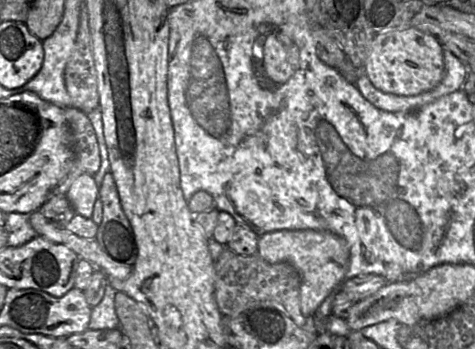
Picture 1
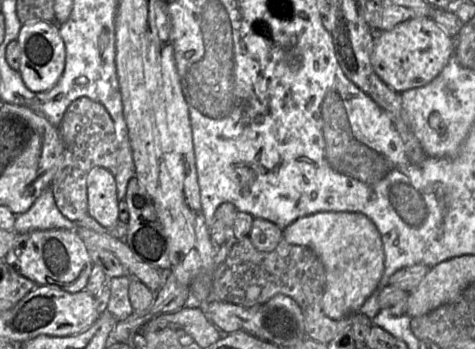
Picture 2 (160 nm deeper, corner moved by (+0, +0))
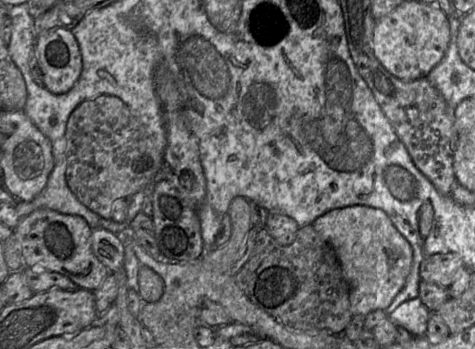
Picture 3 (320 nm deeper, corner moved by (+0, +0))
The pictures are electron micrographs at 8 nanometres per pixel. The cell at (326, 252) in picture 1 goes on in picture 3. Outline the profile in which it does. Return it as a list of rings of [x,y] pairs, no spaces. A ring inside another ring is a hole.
[[[354,205],[328,211],[319,216],[312,226],[336,253],[343,277],[349,285],[350,310],[353,316],[366,316],[378,309],[386,310],[405,286],[413,262],[410,243],[397,230],[389,216],[378,208]]]

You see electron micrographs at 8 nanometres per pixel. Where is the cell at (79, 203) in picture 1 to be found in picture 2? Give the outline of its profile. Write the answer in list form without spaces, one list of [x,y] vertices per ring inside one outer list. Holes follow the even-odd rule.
[[[94,167],[87,176],[88,215],[104,228],[119,221],[119,200],[114,175],[107,169]]]

